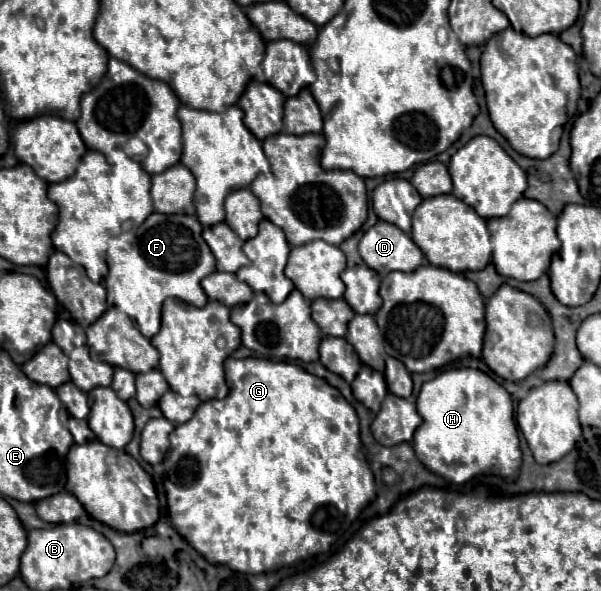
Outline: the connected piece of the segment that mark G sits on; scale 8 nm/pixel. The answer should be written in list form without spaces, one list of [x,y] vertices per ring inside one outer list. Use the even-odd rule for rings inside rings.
[[[228,359],[224,363],[226,367],[226,381],[230,385],[230,393],[222,401],[204,401],[196,415],[182,425],[176,425],[176,429],[170,435],[170,451],[164,459],[166,469],[166,481],[164,489],[168,495],[168,511],[174,529],[200,553],[208,563],[220,563],[222,567],[228,567],[232,571],[240,573],[268,573],[282,569],[286,565],[292,565],[300,559],[306,559],[310,555],[318,555],[328,551],[342,531],[350,527],[350,523],[360,515],[360,511],[370,505],[376,497],[374,487],[374,475],[366,461],[366,455],[362,451],[360,443],[360,427],[358,427],[358,415],[352,409],[352,405],[342,397],[338,389],[328,385],[324,379],[306,373],[302,367],[284,363],[284,361],[270,361],[270,359]],[[216,419],[222,421],[222,425],[216,423]]]

